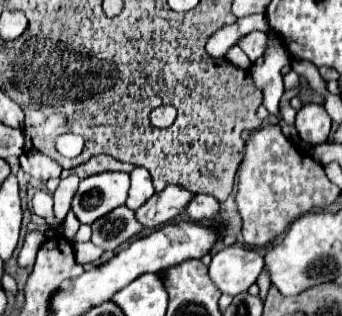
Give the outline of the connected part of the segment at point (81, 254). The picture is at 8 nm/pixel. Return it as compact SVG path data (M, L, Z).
M91 241L75 243L73 249L77 262L83 265L99 260L104 253L104 250L95 246Z

